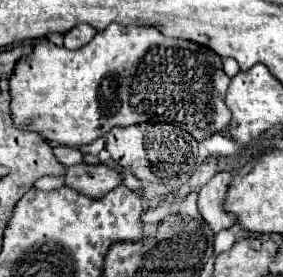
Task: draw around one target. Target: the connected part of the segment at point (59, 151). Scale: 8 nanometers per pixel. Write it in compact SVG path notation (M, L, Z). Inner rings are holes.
M55 145L53 147L53 155L57 157L57 161L65 167L71 167L71 165L77 165L83 161L83 153L75 147L65 147L65 145Z

